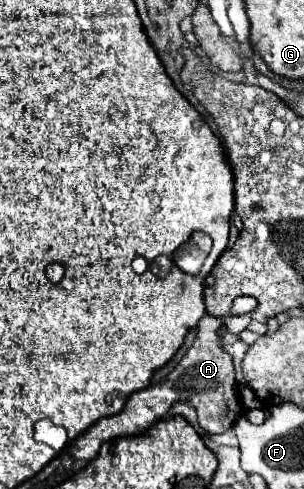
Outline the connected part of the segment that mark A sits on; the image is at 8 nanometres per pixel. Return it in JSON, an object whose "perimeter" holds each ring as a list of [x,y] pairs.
{"perimeter":[[[204,315],[198,323],[198,335],[194,345],[188,349],[188,353],[182,357],[178,367],[170,373],[170,379],[140,389],[130,399],[126,401],[124,409],[112,417],[100,419],[96,425],[92,425],[86,433],[92,433],[92,441],[78,445],[76,451],[72,451],[74,459],[94,459],[98,453],[98,447],[114,437],[130,437],[130,435],[140,435],[144,433],[154,421],[162,419],[172,403],[176,399],[186,399],[198,413],[198,421],[206,433],[224,433],[232,427],[236,415],[240,415],[244,409],[240,407],[240,401],[236,399],[236,377],[234,377],[234,367],[232,367],[232,357],[222,351],[216,329],[220,329],[222,323],[220,319],[212,315]]]}

